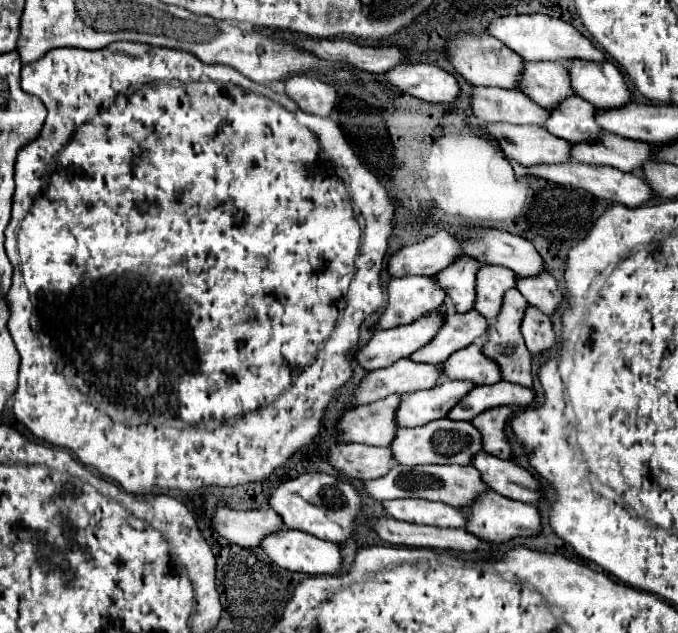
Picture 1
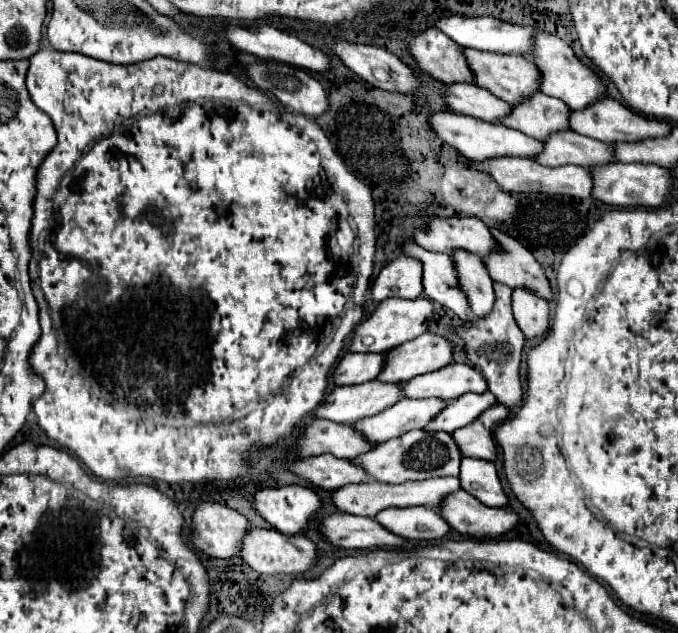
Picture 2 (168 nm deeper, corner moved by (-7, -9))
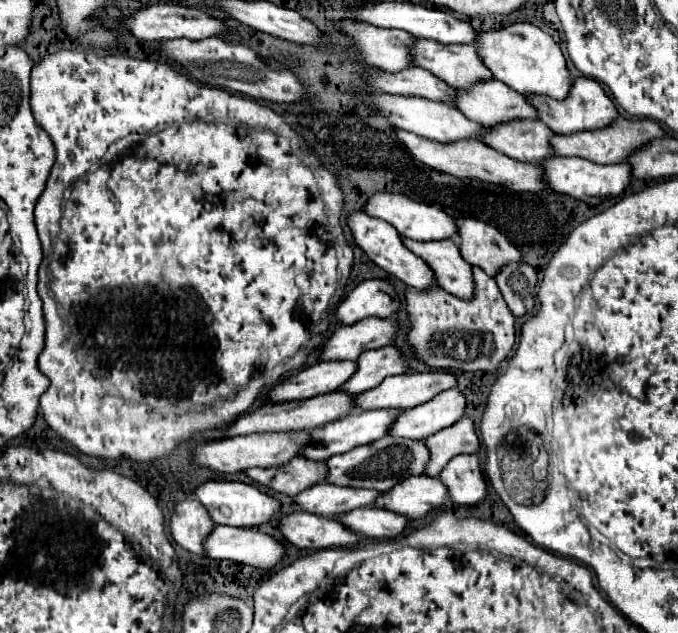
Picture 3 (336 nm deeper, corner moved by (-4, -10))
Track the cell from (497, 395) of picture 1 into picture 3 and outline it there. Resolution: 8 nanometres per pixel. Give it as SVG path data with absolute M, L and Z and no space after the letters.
M456 388L440 392L440 396L434 396L432 400L416 408L402 410L396 416L388 434L420 440L458 422L460 416L464 416L464 408L466 408L466 398L462 392L458 392Z

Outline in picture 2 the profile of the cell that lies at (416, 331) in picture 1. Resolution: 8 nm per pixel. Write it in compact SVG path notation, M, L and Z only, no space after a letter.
M347 353L335 371L337 385L357 385L377 379L383 371L383 353Z

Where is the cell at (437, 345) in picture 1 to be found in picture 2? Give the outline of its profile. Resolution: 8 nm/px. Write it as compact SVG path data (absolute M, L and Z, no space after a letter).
M423 333L389 351L379 381L405 383L423 373L431 373L453 361L453 343L435 333Z

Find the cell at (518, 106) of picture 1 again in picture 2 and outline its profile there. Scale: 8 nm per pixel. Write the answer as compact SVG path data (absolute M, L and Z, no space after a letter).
M467 83L445 85L445 101L451 111L483 119L487 123L501 123L513 109L507 101Z

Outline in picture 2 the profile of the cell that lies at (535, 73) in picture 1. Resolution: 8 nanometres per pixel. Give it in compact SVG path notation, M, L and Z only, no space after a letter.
M465 49L465 57L469 61L471 71L475 73L477 87L483 87L497 95L499 99L505 99L511 105L519 105L529 99L529 95L539 93L539 83L541 83L541 71L535 67L531 59L519 57L519 55L499 55L499 53L489 53L489 51L477 51L477 49Z

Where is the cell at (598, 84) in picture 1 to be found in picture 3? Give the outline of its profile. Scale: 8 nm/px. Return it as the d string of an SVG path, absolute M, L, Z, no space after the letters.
M510 24L502 30L478 32L476 36L476 52L484 66L492 72L492 76L512 90L520 94L544 94L556 100L564 100L568 96L572 78L566 70L566 60L558 44L542 32L538 26L532 24Z

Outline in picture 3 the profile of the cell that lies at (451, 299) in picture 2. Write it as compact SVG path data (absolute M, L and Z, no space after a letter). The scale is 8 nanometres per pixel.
M352 212L346 218L346 224L348 224L348 228L350 228L352 236L354 236L354 242L366 252L366 256L376 266L386 270L390 276L394 276L394 278L398 278L404 284L414 286L414 288L428 288L428 284L436 284L436 278L434 278L432 270L428 268L428 264L424 264L424 260L420 260L418 256L408 252L408 248L404 248L404 244L400 240L400 234L398 234L398 230L394 226L390 226L384 220L372 218L372 216L364 214L364 212Z

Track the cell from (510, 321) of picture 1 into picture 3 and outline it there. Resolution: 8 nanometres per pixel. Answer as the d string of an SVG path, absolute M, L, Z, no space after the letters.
M472 266L472 274L476 284L472 300L452 296L440 286L430 286L428 290L408 286L404 290L410 320L408 348L432 370L494 372L514 346L514 316L504 304L498 284L482 268Z

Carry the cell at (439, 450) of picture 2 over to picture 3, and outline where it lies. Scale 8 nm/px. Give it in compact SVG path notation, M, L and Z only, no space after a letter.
M384 436L380 440L374 440L372 444L356 446L346 454L338 454L326 460L328 464L328 480L334 486L348 486L348 488L360 488L360 486L394 486L400 480L408 476L418 476L424 472L424 466L428 462L428 450L420 440L408 440L408 438L394 438Z

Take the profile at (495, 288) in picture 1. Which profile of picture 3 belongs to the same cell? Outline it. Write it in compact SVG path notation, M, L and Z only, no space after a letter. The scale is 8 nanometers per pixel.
M402 236L404 246L414 252L418 258L422 258L428 268L432 268L438 284L458 296L458 298L472 298L474 294L474 280L472 280L472 266L464 262L460 256L458 244L448 240L428 240L428 242L416 242Z

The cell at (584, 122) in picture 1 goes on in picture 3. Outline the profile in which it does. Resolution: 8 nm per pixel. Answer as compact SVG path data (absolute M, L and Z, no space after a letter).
M498 80L476 82L468 90L456 90L454 106L468 118L484 126L496 126L516 118L538 118L536 110L522 94Z

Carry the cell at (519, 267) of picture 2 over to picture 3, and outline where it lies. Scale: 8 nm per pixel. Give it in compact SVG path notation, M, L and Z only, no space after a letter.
M454 218L460 238L460 254L472 264L480 266L488 276L494 276L504 264L522 260L514 244L506 240L494 226L476 218Z

